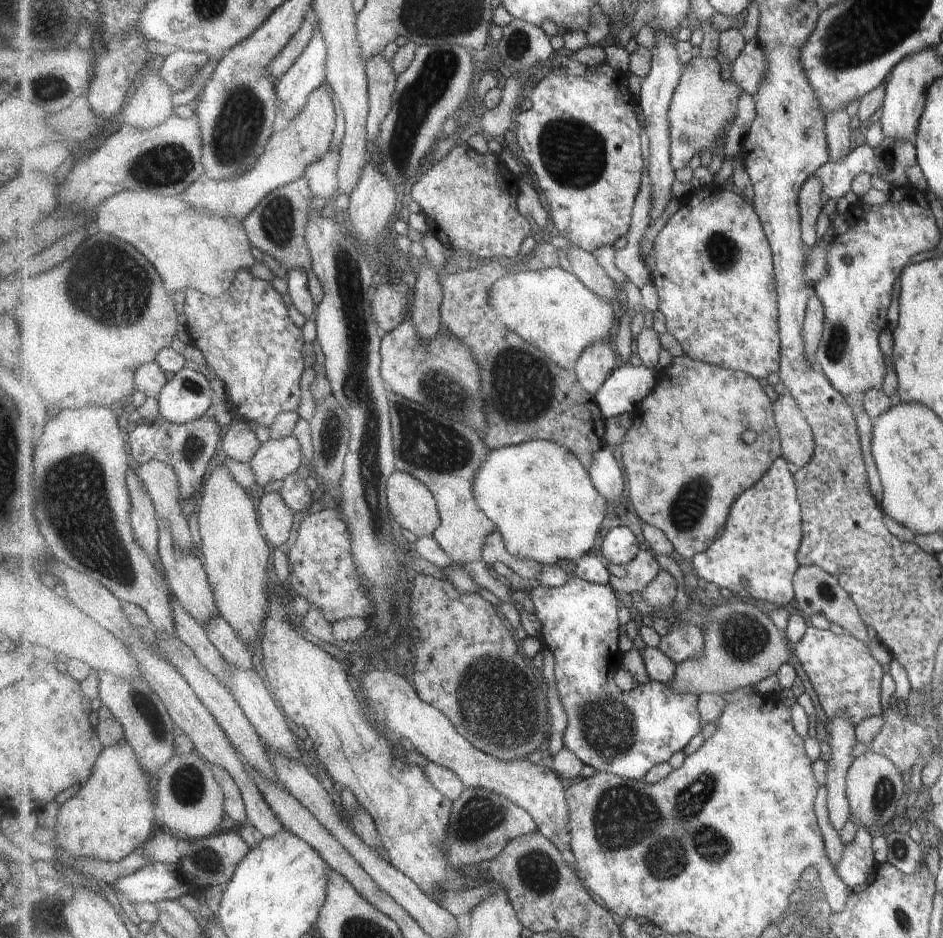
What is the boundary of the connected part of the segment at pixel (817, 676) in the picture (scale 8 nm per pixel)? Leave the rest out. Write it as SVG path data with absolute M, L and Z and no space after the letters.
M809 625L802 639L793 646L794 654L829 720L833 717L844 717L855 726L867 716L882 714L879 705L879 682L885 666L881 666L870 655L863 642L849 633L836 635L829 629L816 629Z

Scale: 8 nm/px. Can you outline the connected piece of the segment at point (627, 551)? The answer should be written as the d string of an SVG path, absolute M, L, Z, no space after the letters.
M617 523L606 534L600 548L609 563L627 566L640 551L637 536L626 526Z

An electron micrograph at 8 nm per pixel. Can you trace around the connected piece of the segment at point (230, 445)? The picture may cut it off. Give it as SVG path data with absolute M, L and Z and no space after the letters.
M237 420L230 422L230 429L222 439L226 457L243 463L251 462L261 445L255 432L247 427L247 423Z

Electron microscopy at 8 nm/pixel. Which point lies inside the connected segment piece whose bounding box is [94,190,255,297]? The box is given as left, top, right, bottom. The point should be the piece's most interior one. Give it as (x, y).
(191, 250)

